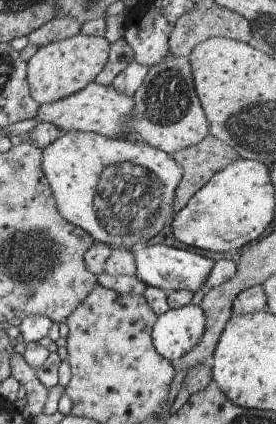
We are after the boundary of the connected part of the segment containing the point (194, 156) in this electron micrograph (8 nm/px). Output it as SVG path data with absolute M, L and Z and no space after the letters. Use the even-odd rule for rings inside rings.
M211 136L200 140L195 146L174 151L173 158L183 168L183 180L179 182L173 199L175 213L187 206L195 192L199 192L219 170L242 159L239 150L221 144Z

